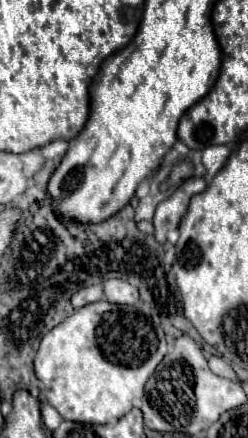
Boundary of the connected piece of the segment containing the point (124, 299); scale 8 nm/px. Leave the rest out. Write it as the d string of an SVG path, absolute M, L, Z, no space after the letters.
M106 281L104 283L104 295L110 303L118 303L118 305L134 305L140 297L136 293L136 287L130 285L128 281Z

